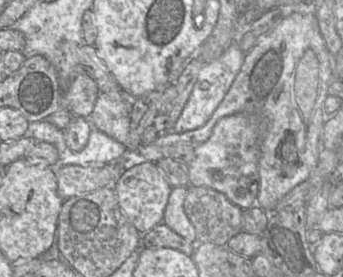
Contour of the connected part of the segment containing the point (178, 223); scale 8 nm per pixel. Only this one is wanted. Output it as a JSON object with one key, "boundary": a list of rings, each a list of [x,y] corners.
{"boundary":[[[186,186],[172,187],[164,210],[162,223],[188,242],[197,243],[195,229],[184,212],[183,205],[186,193]]]}

